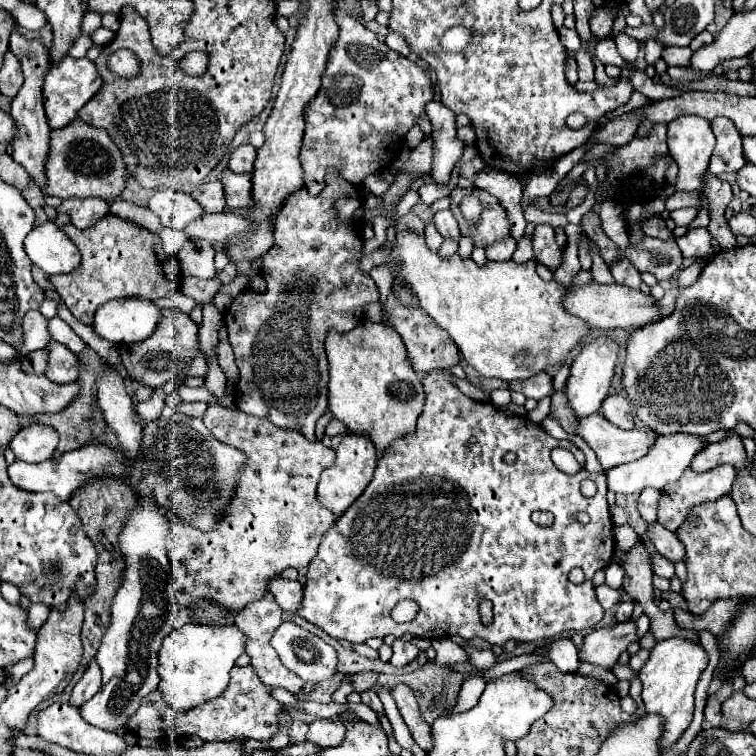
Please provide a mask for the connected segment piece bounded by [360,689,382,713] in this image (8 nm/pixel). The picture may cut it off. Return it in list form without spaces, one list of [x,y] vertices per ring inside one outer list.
[[[368,689],[368,691],[360,693],[360,697],[362,697],[362,703],[366,703],[368,707],[372,707],[376,713],[382,711],[382,703],[380,703],[380,699],[378,699],[378,695],[376,695],[374,689]]]

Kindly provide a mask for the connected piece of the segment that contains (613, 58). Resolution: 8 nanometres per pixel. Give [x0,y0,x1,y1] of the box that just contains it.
[594,37,632,69]

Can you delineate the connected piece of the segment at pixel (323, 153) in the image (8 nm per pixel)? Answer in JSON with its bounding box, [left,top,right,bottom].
[300,9,432,197]

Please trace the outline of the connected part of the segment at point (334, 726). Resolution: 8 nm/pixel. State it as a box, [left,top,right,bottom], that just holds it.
[306,715,344,749]

